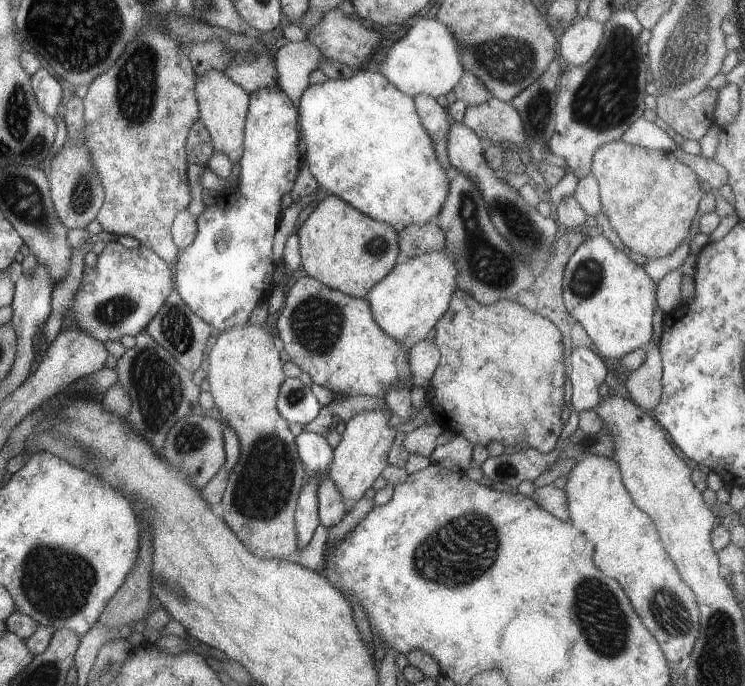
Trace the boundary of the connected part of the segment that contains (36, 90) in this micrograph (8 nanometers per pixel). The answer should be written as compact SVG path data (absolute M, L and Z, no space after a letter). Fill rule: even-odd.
M41 67L30 76L30 85L38 107L47 116L53 117L57 112L59 100L61 100L59 82Z

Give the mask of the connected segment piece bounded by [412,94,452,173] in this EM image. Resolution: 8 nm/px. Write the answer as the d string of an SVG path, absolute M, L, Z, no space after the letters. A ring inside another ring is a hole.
M414 94L412 99L420 125L428 132L438 161L446 171L451 173L452 170L446 149L447 114L442 108L442 101L426 94Z

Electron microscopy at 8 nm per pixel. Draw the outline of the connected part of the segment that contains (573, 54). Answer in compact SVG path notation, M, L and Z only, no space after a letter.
M587 16L577 17L565 26L559 40L558 52L568 66L585 64L599 46L601 36L603 23L591 20Z

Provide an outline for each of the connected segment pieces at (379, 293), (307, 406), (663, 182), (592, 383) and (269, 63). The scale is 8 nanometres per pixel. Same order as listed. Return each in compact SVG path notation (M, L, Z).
M445 248L420 254L404 263L395 263L381 280L369 288L365 296L373 320L408 352L416 342L425 340L427 332L447 310L450 296L456 289L456 274L454 260L446 254Z
M294 377L283 379L280 384L276 409L287 422L305 426L318 415L320 407L309 387Z
M609 141L593 151L590 173L596 178L601 212L608 217L611 228L625 248L644 256L659 259L671 254L685 238L702 195L700 180L671 151L647 149L625 142Z
M585 344L571 351L567 373L572 386L573 416L582 410L594 409L601 400L597 388L604 380L607 364Z
M259 48L259 54L253 60L233 66L229 64L222 73L243 88L248 95L265 86L278 86L273 60L269 59L268 50L263 48Z

